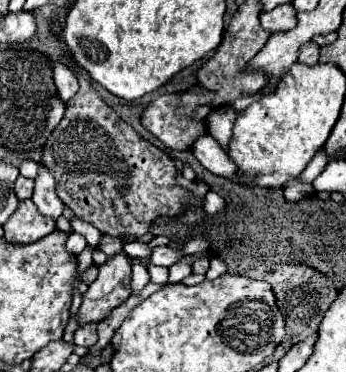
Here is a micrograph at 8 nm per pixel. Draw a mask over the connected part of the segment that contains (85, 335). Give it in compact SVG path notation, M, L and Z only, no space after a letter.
M86 325L82 329L76 329L74 333L74 345L82 345L86 349L90 349L92 345L96 345L98 335L96 335L96 325Z

